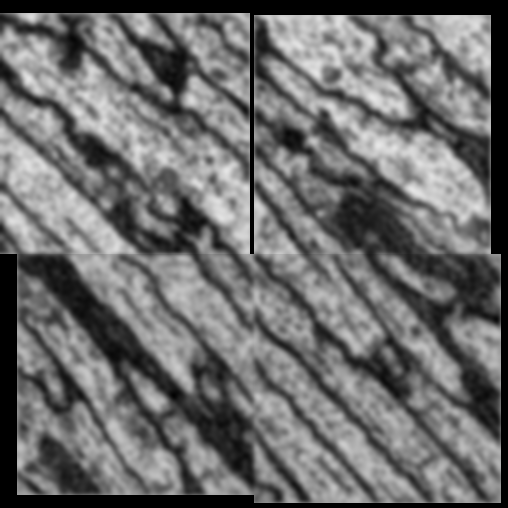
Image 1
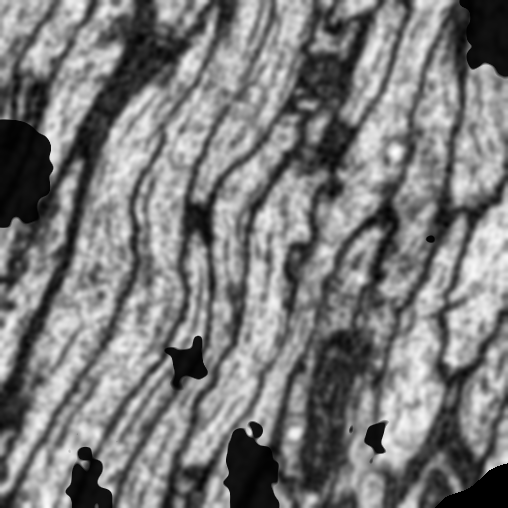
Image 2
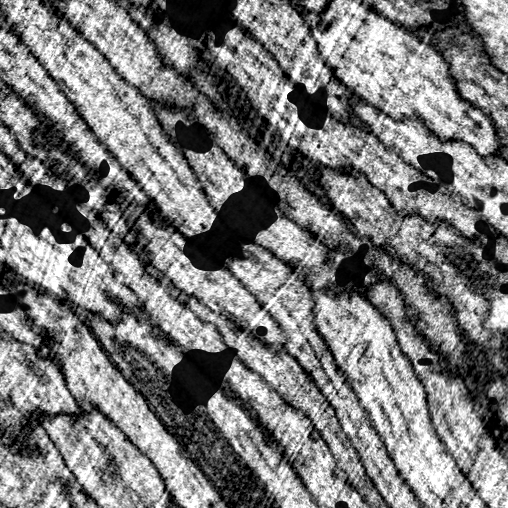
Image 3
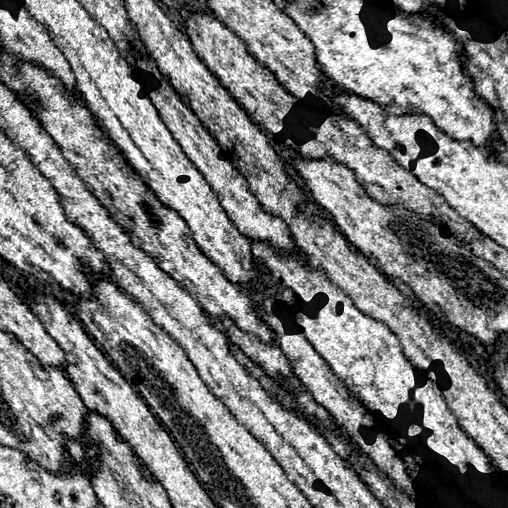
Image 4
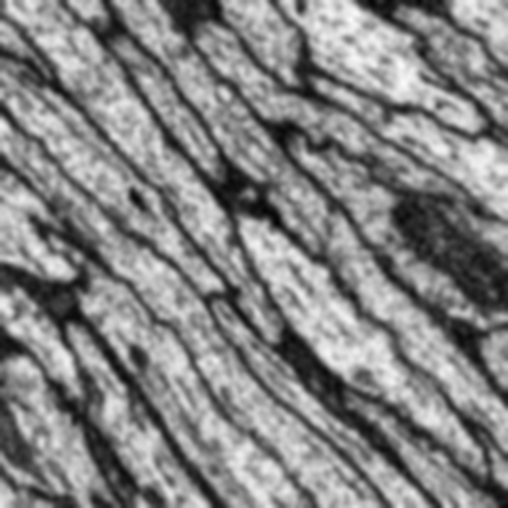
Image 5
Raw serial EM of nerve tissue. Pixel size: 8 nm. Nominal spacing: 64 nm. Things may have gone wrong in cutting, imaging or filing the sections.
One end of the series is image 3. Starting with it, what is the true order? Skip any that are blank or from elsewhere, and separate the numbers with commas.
3, 4, 5, 2, 1

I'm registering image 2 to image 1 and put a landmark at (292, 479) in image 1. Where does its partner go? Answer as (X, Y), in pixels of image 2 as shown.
(70, 395)

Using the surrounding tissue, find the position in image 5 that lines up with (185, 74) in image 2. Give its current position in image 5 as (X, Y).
(69, 255)

